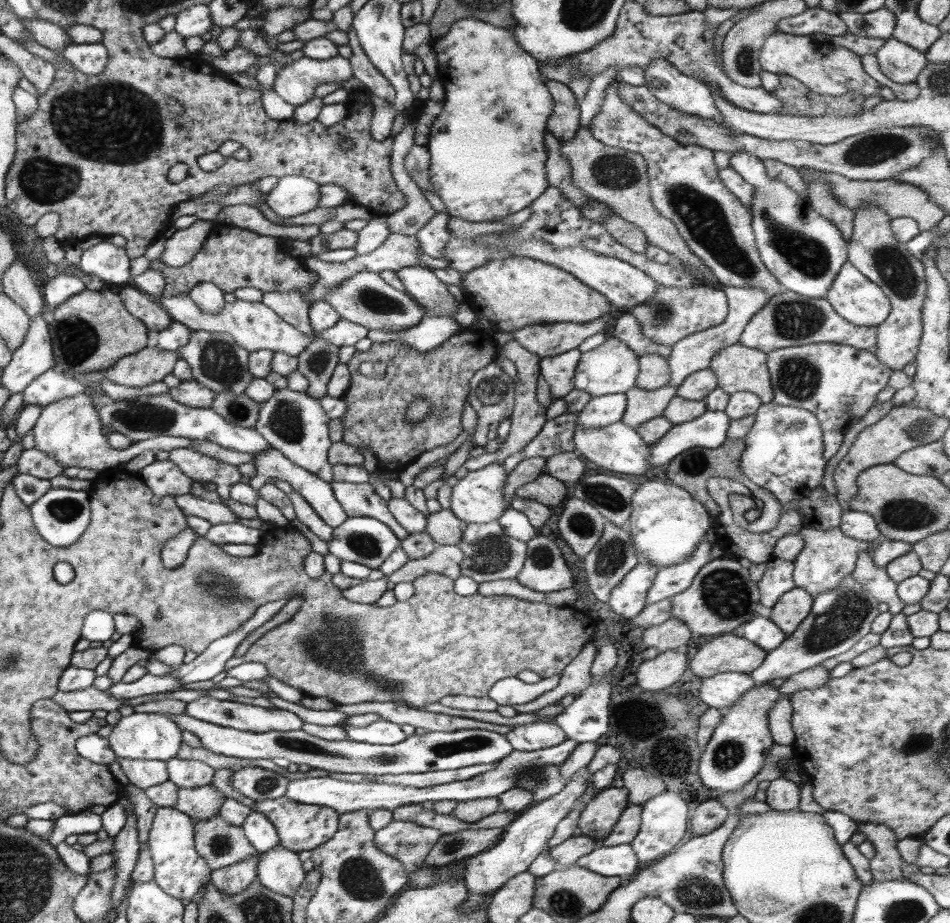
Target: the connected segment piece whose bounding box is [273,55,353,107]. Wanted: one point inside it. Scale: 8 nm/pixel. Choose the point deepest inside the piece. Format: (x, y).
(295, 83)

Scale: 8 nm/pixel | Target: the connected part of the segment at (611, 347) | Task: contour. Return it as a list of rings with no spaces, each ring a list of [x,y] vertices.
[[[608,337],[604,344],[582,353],[574,375],[574,389],[590,396],[625,393],[635,384],[639,373],[639,356],[630,351],[618,338]]]

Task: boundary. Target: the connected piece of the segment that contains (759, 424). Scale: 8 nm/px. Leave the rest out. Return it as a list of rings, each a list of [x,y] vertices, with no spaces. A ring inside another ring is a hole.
[[[774,402],[761,404],[755,416],[756,420],[752,428],[743,438],[745,449],[739,464],[747,478],[756,486],[769,490],[782,506],[793,500],[802,500],[812,490],[822,486],[827,460],[823,457],[823,432],[816,416],[806,409],[782,406]]]

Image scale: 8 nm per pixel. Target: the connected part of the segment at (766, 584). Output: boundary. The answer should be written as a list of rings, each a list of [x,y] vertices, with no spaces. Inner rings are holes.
[[[771,558],[766,564],[766,570],[758,580],[757,587],[760,593],[760,605],[772,608],[785,592],[795,587],[794,563],[790,560]]]

